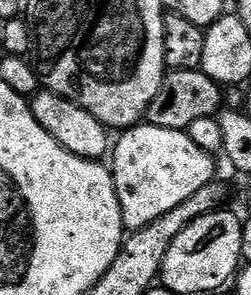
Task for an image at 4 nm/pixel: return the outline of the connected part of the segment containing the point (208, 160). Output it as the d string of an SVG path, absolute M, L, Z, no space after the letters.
M140 122L135 127L126 129L120 136L123 137L120 140L116 139L110 149L109 167L113 186L117 190L117 202L121 206L124 229L136 230L149 226L150 223L157 221L157 218L169 213L169 210L176 209L181 202L193 197L197 190L201 190L207 183L216 179L216 157L201 150L201 146L197 146L197 142L193 142L193 138L189 138L186 131L165 130Z

